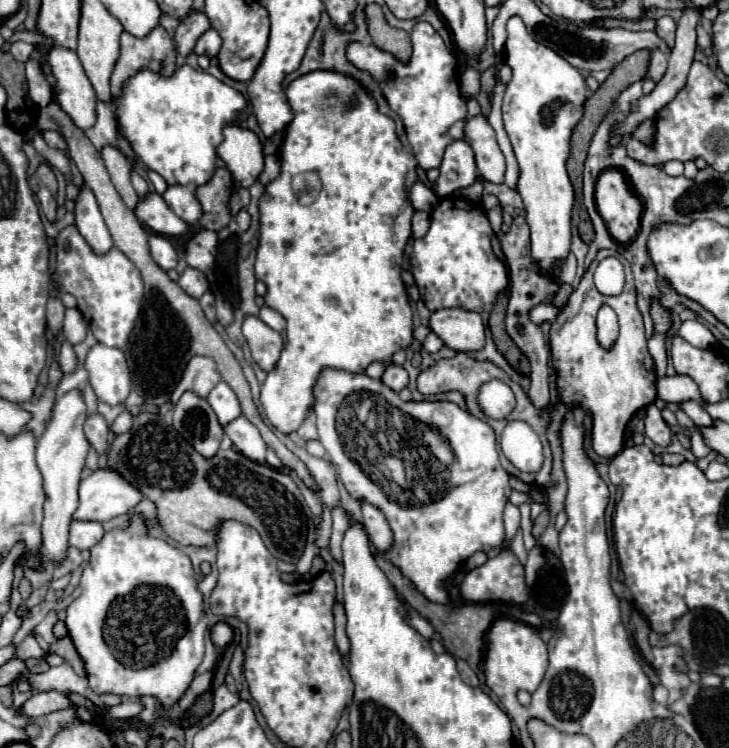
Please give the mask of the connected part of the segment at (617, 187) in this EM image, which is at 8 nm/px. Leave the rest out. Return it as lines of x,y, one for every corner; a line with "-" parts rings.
611,167
599,175
595,187
595,203
601,217
607,221
613,239
621,243
631,242
640,228
643,203
619,169

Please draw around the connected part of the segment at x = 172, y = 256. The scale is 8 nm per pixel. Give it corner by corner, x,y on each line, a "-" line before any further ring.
153,233
153,235
149,237
149,247
151,247
151,257
153,257
153,261
155,261
161,269
169,271
169,269
173,269
173,267
177,265
177,251
173,249
173,245
171,245
163,235

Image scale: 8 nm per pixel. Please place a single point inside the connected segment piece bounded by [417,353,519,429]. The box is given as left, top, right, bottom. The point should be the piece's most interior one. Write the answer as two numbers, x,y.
460,373

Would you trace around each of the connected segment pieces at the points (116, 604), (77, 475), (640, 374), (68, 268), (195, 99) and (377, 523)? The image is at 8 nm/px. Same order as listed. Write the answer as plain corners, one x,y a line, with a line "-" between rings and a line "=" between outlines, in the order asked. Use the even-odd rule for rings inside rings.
133,513
125,529
107,531
103,539
91,547
91,559
79,583
81,595
67,607
65,625
85,663
87,681
93,693
113,693
121,697
151,695
157,699
157,707
167,711
189,689
203,659
207,615
189,557
165,539
151,537
149,531
143,515
=
79,389
67,391
57,399
53,409
53,419
49,421
45,433
37,441
37,465
45,481
45,519
43,519
43,545
41,553
49,559
61,561
69,547
69,525
73,521
73,511
77,511
77,487
81,483
81,471
89,453
89,441
83,435
83,423
87,419
87,405
=
603,249
597,253
589,269
585,271
579,287
569,297
567,307
557,315
551,325
551,353
553,367
557,371
557,389
563,403
579,403
587,413
591,413
591,445
599,457
615,457
623,449
623,435
629,419
639,409
651,405
657,399
657,377
655,365
647,351
647,337
643,327
643,315
637,309
637,291
631,273
631,265
619,251
-
615,255
625,267
625,287
615,297
605,297
597,291
593,283
595,267
605,259
-
601,305
609,305
619,319
619,337
613,347
605,349
597,341
597,311
=
67,225
57,235
57,275
61,279
61,293
71,293
77,299
77,309
87,319
97,341
107,347
121,349
131,335
131,329
135,325
135,319
141,309
141,299
143,299
143,279
141,279
137,267
133,267
133,263
125,255
121,255
121,251
117,251
117,247
109,249
105,255
97,255
89,247
89,243
85,243
85,239
77,231
77,227
=
183,65
171,77
163,77
143,69
125,83
115,119
147,169
157,171
167,185
199,187
215,173
215,149
223,139
223,127
235,121
245,105
247,101
237,89
207,71
=
361,501
361,509
363,509
363,525
369,533
373,547
377,551
387,551
393,541
393,533
385,521
385,515
377,507
373,507
371,503
365,503
365,501

